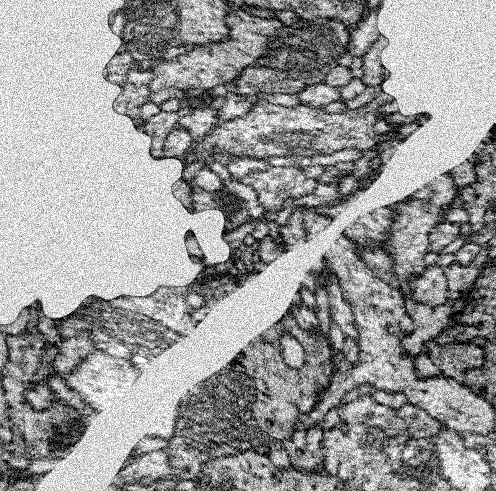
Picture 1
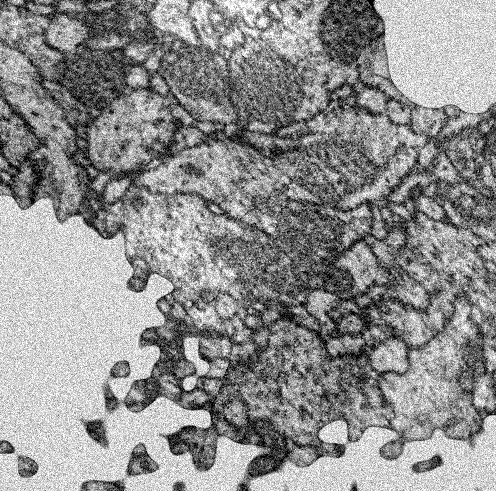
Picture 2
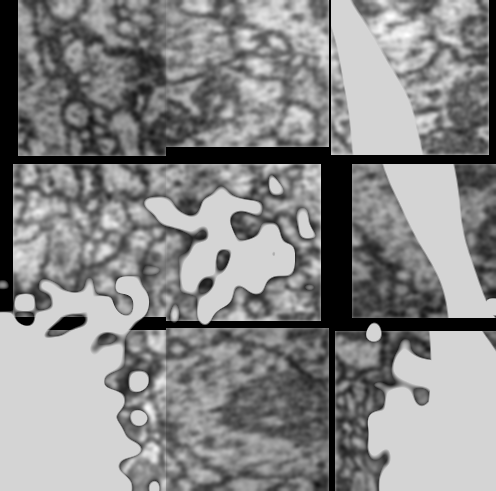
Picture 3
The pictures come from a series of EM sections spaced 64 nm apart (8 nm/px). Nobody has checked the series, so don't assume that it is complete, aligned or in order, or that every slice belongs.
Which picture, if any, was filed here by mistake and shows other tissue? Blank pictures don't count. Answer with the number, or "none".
none

